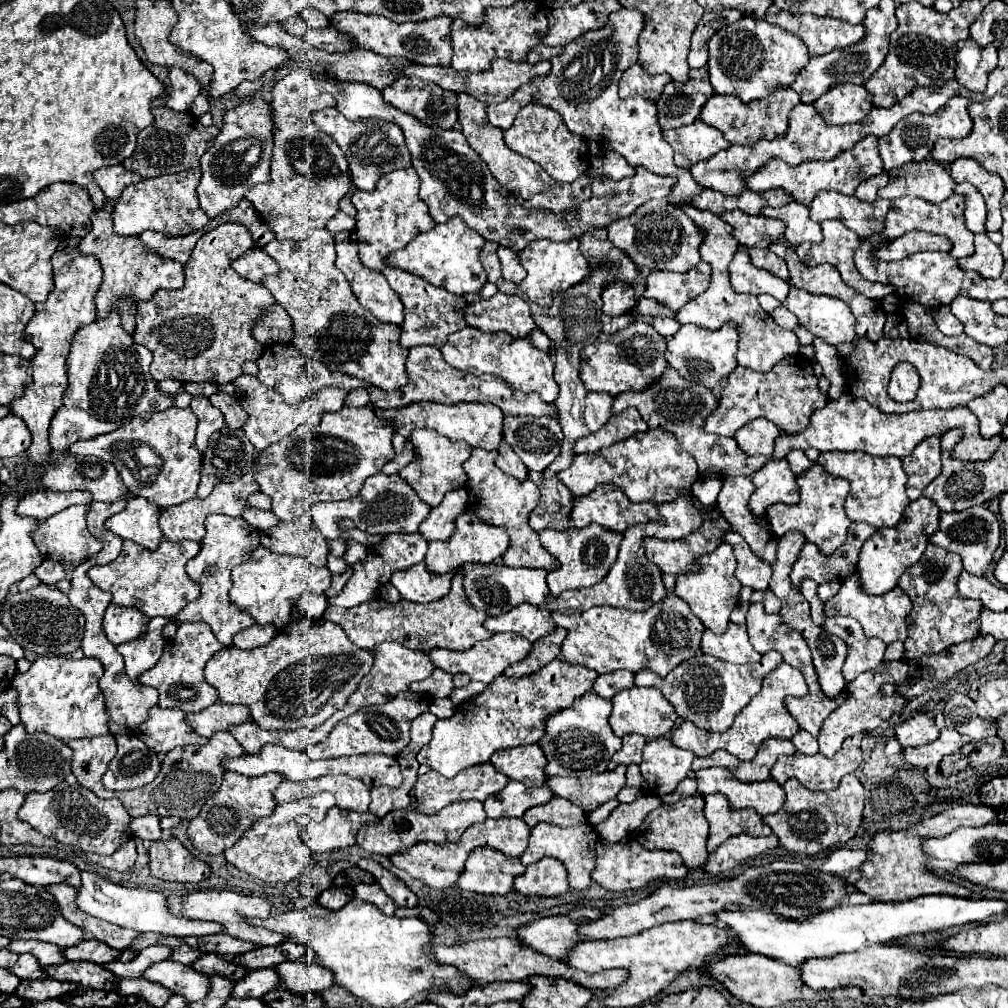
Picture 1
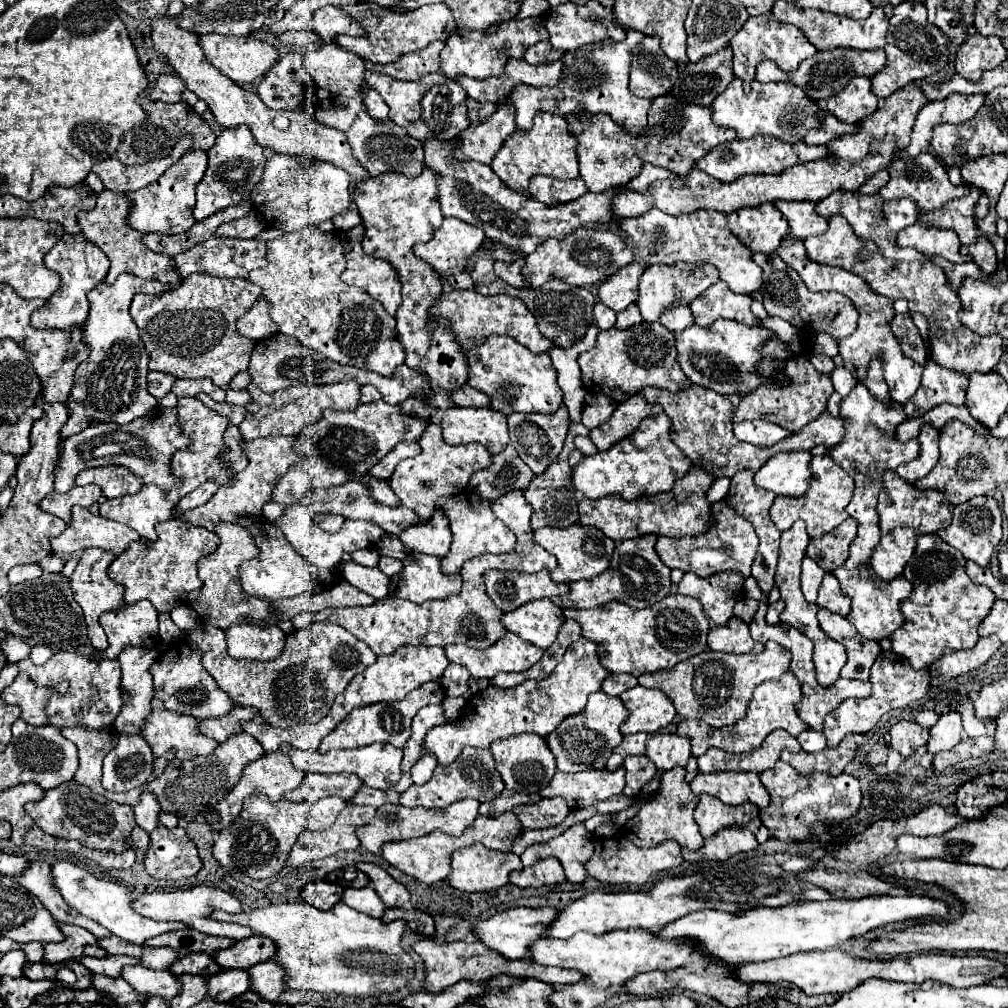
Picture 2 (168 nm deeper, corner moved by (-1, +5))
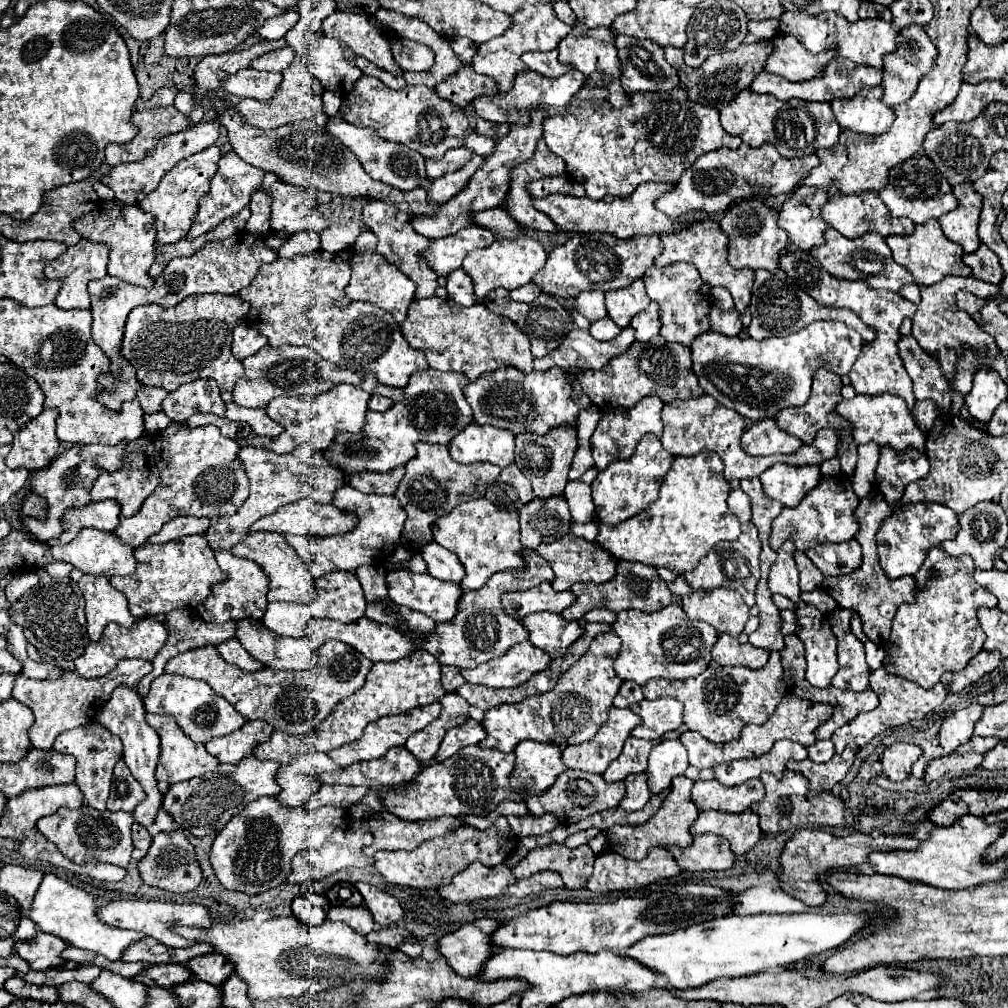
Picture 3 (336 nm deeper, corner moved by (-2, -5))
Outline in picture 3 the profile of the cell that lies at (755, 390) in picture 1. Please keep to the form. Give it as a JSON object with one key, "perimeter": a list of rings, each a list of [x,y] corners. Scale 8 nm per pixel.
{"perimeter":[[[817,371],[815,377],[813,377],[813,389],[811,389],[809,401],[803,407],[789,407],[785,411],[779,411],[777,417],[775,417],[777,425],[783,431],[787,431],[787,433],[795,435],[797,439],[801,439],[805,445],[813,443],[813,439],[815,439],[815,435],[817,435],[819,429],[833,429],[835,433],[839,433],[839,431],[851,431],[851,423],[845,421],[835,411],[837,403],[843,399],[841,397],[841,387],[843,387],[843,383],[841,383],[841,379],[837,375],[833,375],[829,371]]]}

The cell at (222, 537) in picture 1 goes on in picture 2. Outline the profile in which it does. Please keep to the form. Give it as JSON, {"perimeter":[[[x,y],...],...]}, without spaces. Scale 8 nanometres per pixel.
{"perimeter":[[[220,521],[216,523],[214,533],[220,537],[218,549],[198,561],[198,577],[204,579],[204,583],[200,589],[194,589],[192,593],[188,593],[188,605],[198,613],[202,623],[218,627],[222,631],[226,631],[230,625],[244,623],[244,621],[276,623],[278,611],[272,607],[272,603],[258,597],[246,597],[238,585],[238,565],[246,559],[256,557],[258,553],[258,547],[254,543],[250,529],[236,523]]]}

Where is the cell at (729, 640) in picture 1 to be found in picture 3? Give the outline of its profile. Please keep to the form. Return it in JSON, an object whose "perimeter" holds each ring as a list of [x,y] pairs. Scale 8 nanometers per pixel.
{"perimeter":[[[723,633],[713,645],[713,661],[719,665],[741,665],[749,669],[761,669],[769,659],[769,649],[755,647],[751,643],[739,643],[735,637]]]}

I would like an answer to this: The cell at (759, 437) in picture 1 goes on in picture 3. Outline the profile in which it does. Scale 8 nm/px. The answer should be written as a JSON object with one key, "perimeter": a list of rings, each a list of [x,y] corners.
{"perimeter":[[[761,419],[753,423],[741,437],[741,447],[747,455],[773,455],[773,453],[793,453],[803,443],[781,431],[773,419]]]}

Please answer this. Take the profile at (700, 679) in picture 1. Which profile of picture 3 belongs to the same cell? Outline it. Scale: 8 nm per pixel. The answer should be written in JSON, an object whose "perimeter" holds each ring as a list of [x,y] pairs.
{"perimeter":[[[771,651],[769,663],[757,671],[749,671],[747,667],[721,667],[717,663],[709,663],[709,667],[693,679],[653,679],[643,687],[643,691],[645,699],[679,699],[685,705],[683,723],[689,727],[689,731],[697,731],[713,743],[727,743],[739,737],[741,727],[749,723],[763,725],[775,711],[777,703],[781,703],[781,699],[785,697],[787,687],[783,681],[781,657],[777,651]]]}

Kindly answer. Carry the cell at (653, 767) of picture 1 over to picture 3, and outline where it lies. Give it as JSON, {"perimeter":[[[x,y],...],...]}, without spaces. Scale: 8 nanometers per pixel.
{"perimeter":[[[661,741],[653,747],[647,763],[647,785],[653,795],[661,793],[671,785],[673,777],[679,777],[687,769],[687,751],[683,743],[677,741]]]}

